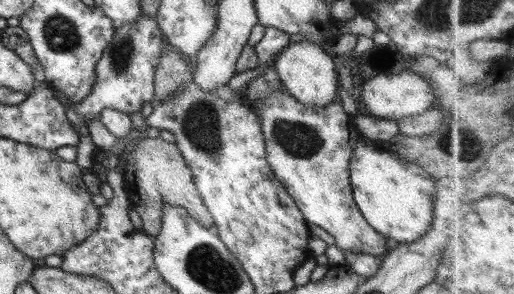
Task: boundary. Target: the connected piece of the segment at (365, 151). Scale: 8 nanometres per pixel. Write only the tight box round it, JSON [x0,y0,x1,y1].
[349,140,438,243]

